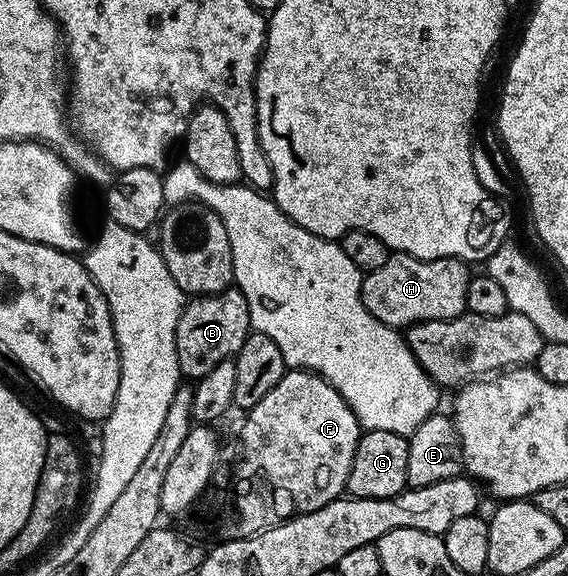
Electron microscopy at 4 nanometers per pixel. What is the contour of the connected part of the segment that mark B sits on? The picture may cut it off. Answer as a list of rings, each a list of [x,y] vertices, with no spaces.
[[[229,287],[220,293],[193,296],[185,304],[176,328],[176,354],[181,374],[192,377],[188,379],[210,375],[218,363],[235,358],[251,332],[250,311],[240,289]]]

